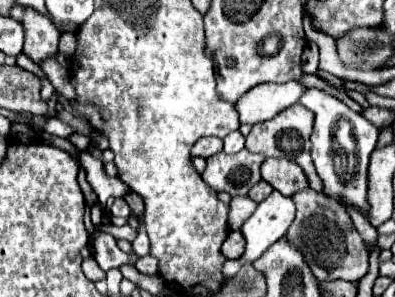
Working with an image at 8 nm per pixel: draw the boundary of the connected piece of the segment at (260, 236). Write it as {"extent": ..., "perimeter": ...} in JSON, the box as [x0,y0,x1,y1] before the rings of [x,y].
{"extent":[225,191,295,277],"perimeter":[[[273,191],[265,201],[257,205],[255,213],[243,223],[241,233],[245,235],[247,241],[245,253],[241,259],[225,263],[225,275],[233,277],[241,269],[241,265],[255,261],[267,247],[271,247],[287,233],[293,219],[295,219],[293,199],[281,195],[279,191]]]}

